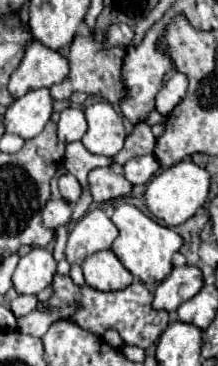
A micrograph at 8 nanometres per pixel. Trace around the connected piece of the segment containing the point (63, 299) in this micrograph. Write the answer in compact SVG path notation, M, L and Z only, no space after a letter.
M55 275L53 287L55 287L53 297L47 303L39 303L37 309L39 311L47 311L47 309L51 311L51 309L79 301L81 309L71 317L71 321L77 323L79 327L95 333L95 335L103 335L105 329L113 327L119 331L119 335L123 337L123 341L127 345L137 345L141 349L147 349L149 345L153 345L159 339L163 329L169 325L169 315L165 311L155 311L151 307L153 295L149 293L149 289L141 281L135 281L127 289L121 289L121 291L103 293L103 291L97 291L89 285L83 285L83 287L75 285L69 275Z

